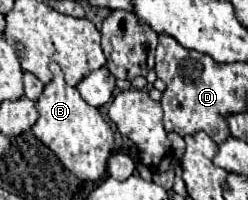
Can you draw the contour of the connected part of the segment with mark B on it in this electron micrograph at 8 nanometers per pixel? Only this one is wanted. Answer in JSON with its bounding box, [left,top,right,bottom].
[32,63,114,181]

